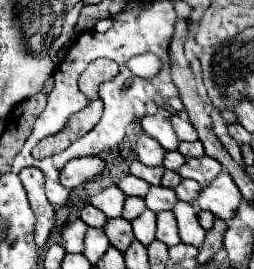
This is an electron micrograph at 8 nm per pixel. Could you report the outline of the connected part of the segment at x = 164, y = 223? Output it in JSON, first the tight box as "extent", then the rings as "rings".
{"extent":[157,211,181,247],"rings":[[[163,211],[157,213],[157,239],[163,241],[165,245],[173,247],[177,243],[181,243],[179,233],[177,233],[177,223],[175,223],[175,215],[171,211]]]}

